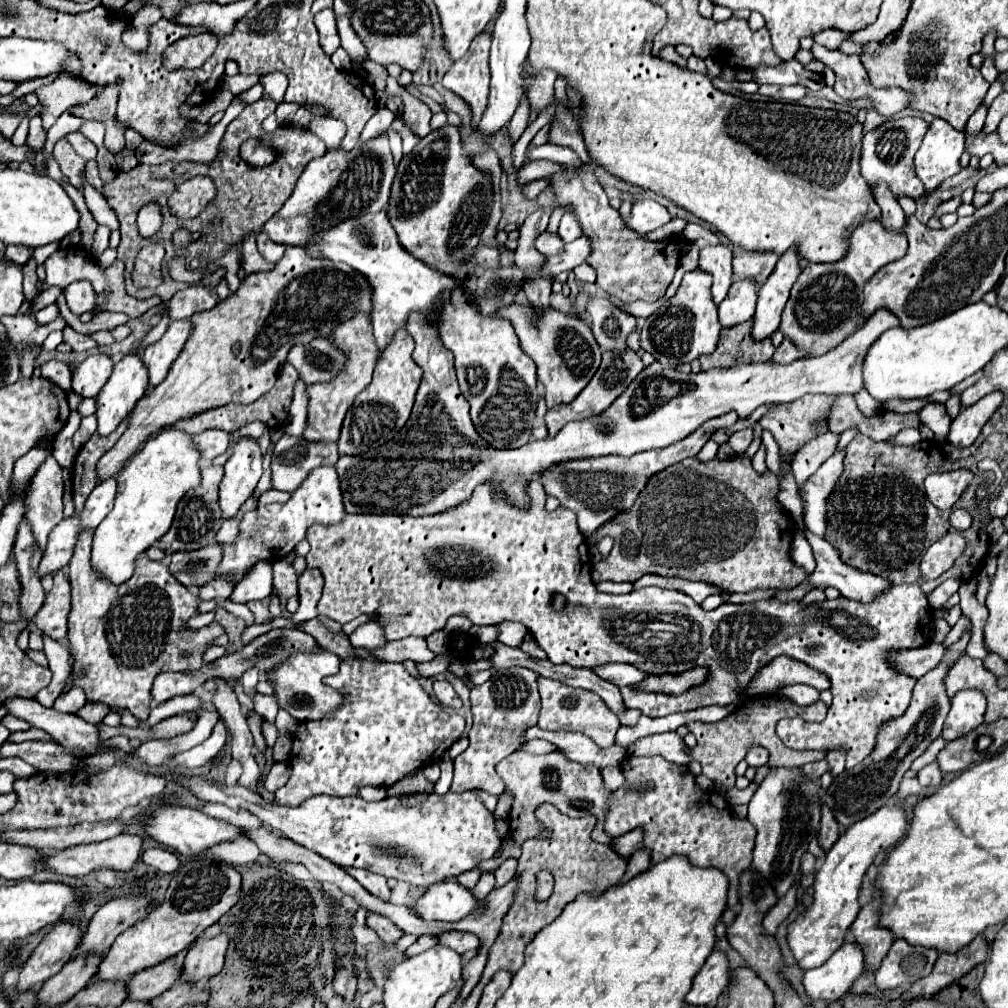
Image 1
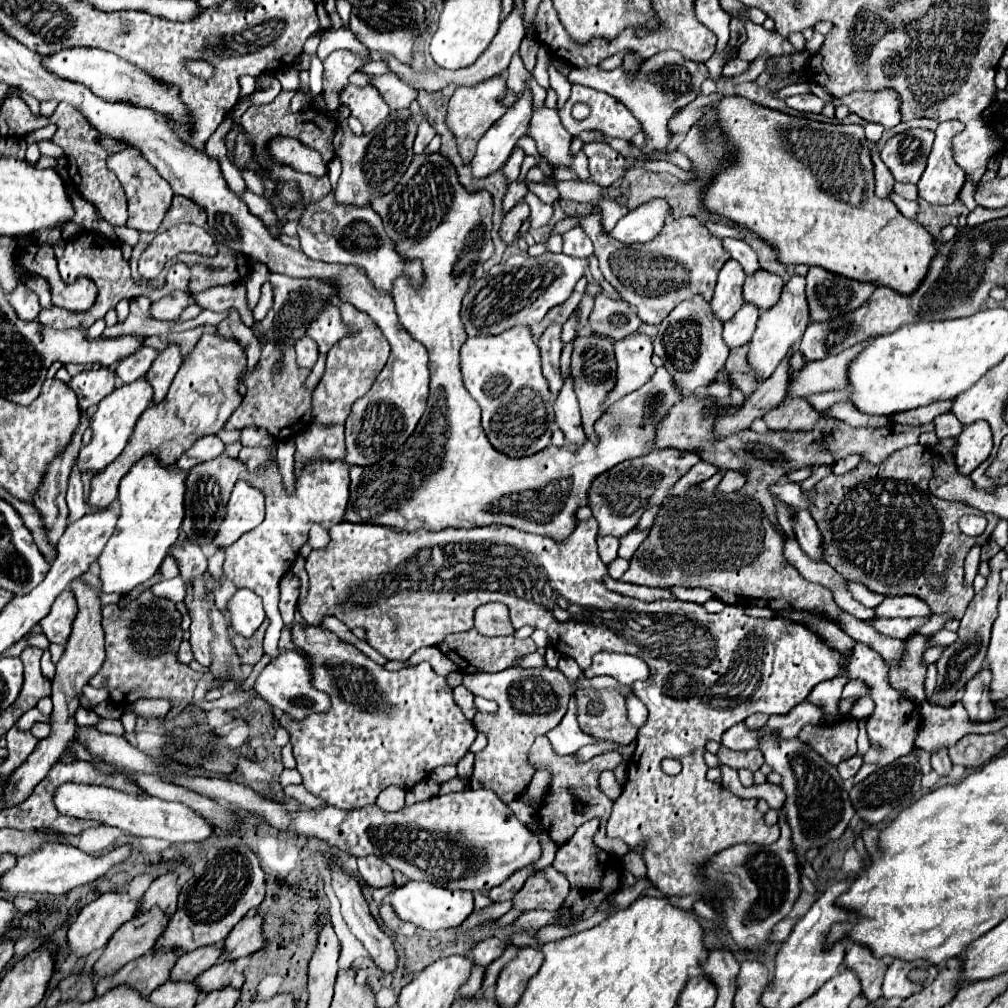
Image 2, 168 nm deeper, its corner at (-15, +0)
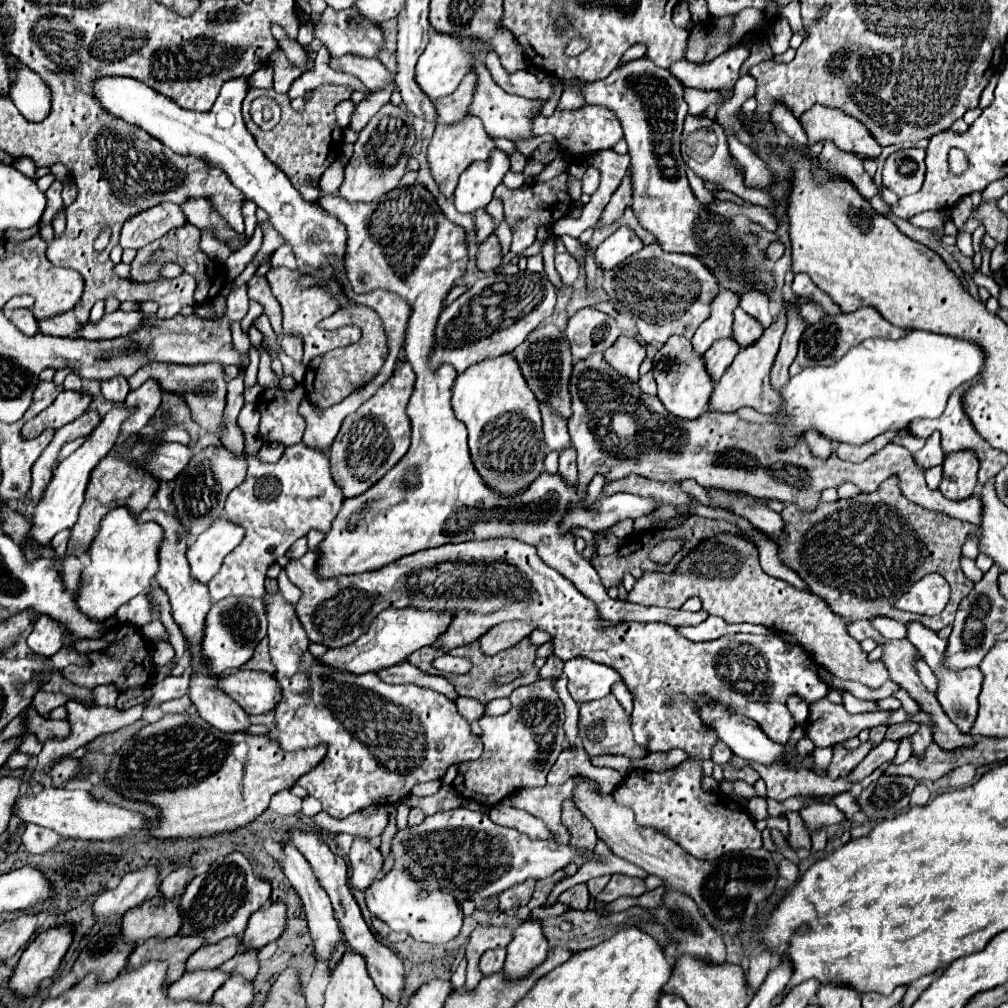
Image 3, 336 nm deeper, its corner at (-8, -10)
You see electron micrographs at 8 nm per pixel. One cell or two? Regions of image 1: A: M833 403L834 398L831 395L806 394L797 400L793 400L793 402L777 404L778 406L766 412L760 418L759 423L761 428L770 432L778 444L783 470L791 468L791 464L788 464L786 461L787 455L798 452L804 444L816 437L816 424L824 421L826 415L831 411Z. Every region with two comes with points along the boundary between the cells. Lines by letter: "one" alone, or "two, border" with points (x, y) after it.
A: one

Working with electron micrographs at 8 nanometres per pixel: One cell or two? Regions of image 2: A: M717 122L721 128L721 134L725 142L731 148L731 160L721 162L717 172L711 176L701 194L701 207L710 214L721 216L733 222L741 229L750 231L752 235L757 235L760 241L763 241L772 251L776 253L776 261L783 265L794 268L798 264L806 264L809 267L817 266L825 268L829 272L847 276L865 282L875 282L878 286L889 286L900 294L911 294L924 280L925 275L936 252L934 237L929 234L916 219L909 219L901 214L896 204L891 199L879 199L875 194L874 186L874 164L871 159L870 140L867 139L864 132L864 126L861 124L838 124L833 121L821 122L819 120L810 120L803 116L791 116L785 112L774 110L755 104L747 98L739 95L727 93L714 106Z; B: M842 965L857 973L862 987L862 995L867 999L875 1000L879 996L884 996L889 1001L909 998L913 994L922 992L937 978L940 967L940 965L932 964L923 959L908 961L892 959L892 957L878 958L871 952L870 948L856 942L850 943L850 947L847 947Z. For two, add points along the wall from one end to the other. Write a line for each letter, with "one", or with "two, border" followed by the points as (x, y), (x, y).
A: one
B: two, border (892, 959), (883, 976), (882, 995)

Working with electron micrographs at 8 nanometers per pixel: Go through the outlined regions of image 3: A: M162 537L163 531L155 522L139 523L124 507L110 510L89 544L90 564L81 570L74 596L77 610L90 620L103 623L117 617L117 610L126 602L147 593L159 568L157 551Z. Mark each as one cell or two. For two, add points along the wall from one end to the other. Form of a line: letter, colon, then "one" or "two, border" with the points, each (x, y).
A: one

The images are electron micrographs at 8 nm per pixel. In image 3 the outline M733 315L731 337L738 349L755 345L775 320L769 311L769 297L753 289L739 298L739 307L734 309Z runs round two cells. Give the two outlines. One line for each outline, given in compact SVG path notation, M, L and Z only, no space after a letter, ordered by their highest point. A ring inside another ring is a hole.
M753 289L747 290L747 293L739 298L739 308L756 320L762 331L766 331L775 320L769 311L769 297L765 297L764 293L754 292Z
M739 307L734 309L733 315L732 341L736 342L738 349L755 345L763 334L760 324Z

